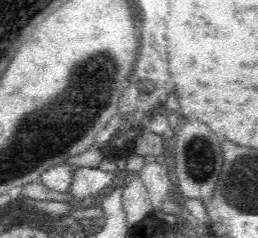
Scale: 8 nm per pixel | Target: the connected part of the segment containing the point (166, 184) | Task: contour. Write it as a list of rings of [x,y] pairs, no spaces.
[[[149,158],[138,174],[141,182],[143,182],[146,190],[149,192],[151,205],[154,210],[161,207],[165,196],[175,186],[174,179],[169,177],[166,167],[165,164],[157,164],[152,158]]]

